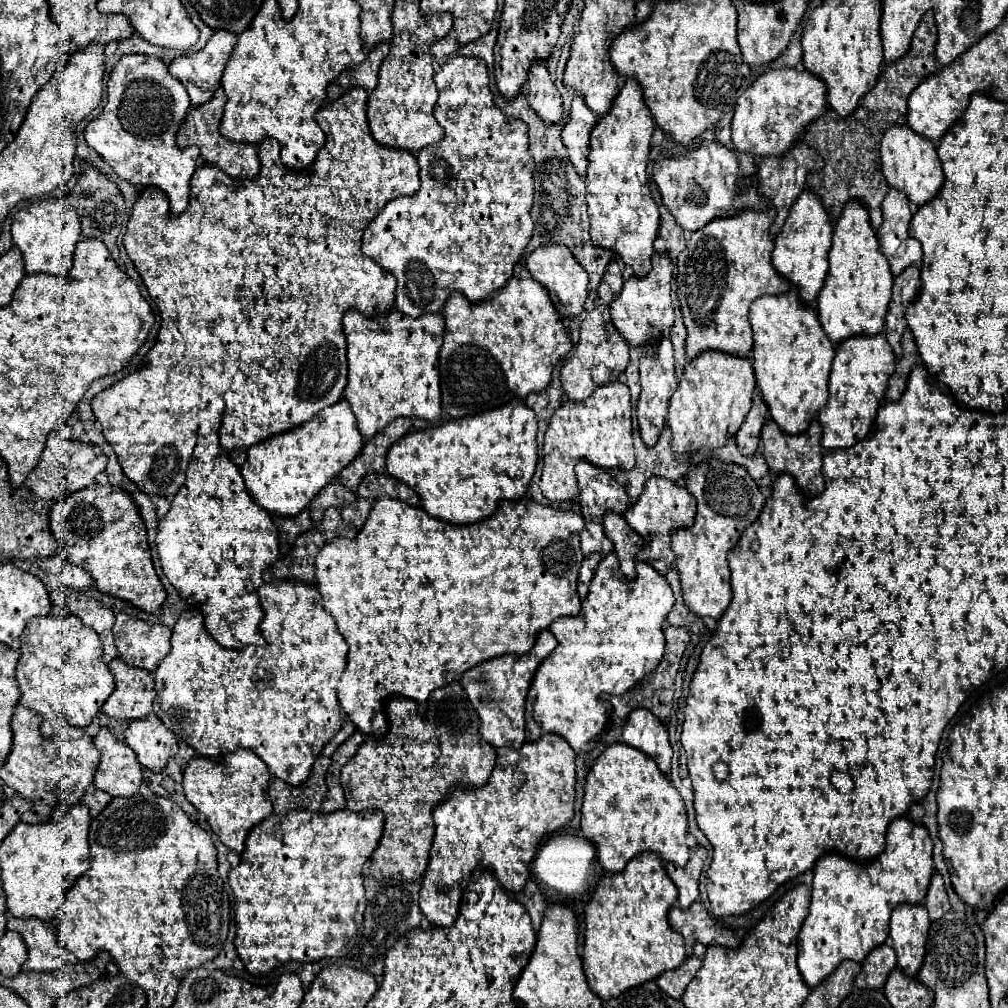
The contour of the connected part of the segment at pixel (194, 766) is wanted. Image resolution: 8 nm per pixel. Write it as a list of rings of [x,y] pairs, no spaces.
[[[237,749],[225,755],[219,763],[207,757],[197,757],[183,773],[183,789],[187,801],[207,817],[207,823],[221,839],[221,843],[239,855],[245,847],[249,831],[267,819],[267,815],[271,815],[271,801],[267,797],[269,781],[271,773],[267,771],[267,765],[245,749]]]

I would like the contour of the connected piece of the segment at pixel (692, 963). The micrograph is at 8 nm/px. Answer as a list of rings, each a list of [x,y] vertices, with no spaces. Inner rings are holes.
[[[695,955],[693,957],[687,957],[687,961],[679,967],[679,969],[673,969],[671,973],[663,973],[659,979],[657,979],[657,985],[671,997],[675,999],[681,999],[685,987],[689,985],[689,981],[695,977],[695,973],[701,969],[701,959],[697,959]]]

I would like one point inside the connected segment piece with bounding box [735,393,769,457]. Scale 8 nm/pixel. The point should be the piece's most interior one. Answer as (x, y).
(747, 439)

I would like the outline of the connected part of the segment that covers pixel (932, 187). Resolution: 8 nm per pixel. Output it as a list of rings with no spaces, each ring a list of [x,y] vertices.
[[[907,125],[891,127],[885,131],[881,139],[881,173],[889,187],[903,191],[907,199],[917,207],[929,203],[935,197],[935,193],[941,191],[945,181],[935,145],[925,137],[919,137]]]

